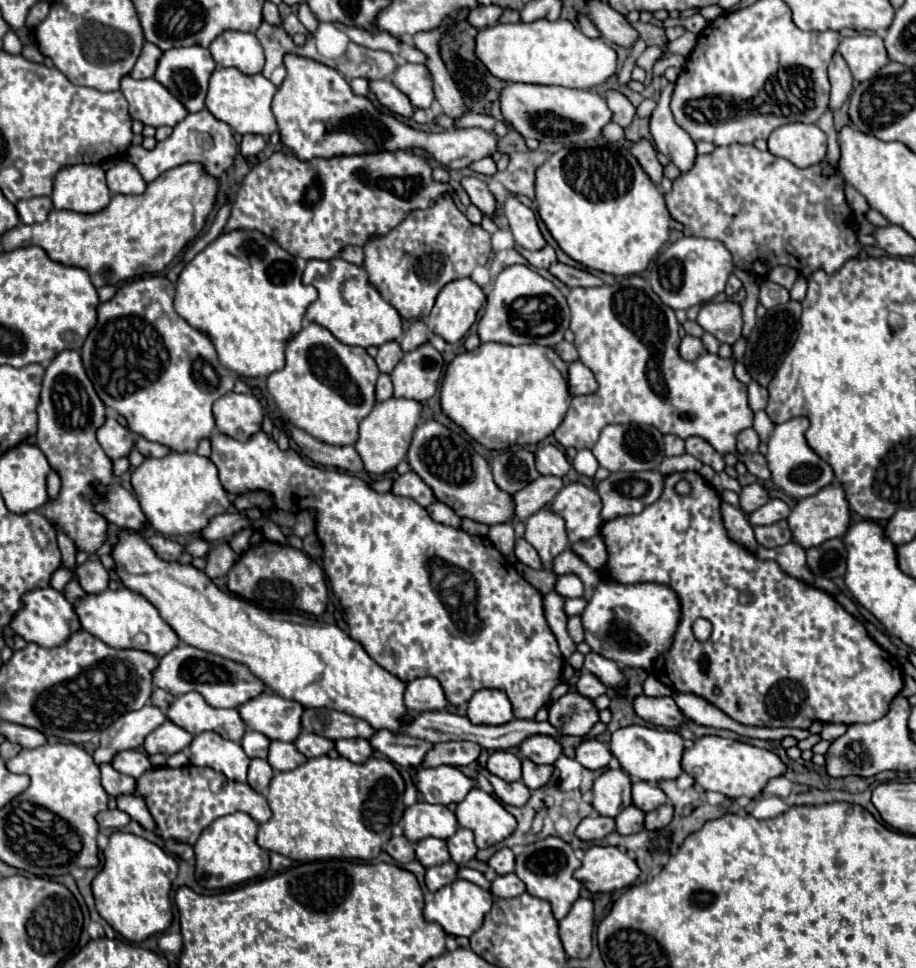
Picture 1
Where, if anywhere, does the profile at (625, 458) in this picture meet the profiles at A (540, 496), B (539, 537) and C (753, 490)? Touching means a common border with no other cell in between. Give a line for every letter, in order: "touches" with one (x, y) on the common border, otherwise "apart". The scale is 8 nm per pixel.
A: apart
B: apart
C: apart

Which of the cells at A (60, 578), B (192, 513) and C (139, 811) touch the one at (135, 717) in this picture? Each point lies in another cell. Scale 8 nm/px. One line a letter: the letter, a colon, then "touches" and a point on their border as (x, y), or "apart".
A: apart
B: apart
C: apart

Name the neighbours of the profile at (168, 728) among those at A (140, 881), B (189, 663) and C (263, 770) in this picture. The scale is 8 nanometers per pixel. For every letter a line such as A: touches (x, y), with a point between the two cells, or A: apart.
A: apart
B: apart
C: apart

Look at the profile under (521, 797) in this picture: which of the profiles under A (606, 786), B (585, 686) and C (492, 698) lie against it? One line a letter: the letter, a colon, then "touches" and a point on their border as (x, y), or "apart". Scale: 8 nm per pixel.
A: apart
B: apart
C: apart

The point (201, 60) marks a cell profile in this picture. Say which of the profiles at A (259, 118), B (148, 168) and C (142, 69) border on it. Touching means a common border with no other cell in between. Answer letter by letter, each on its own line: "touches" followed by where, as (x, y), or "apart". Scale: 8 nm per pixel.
A: touches (207, 86)
B: touches (196, 111)
C: touches (156, 64)

